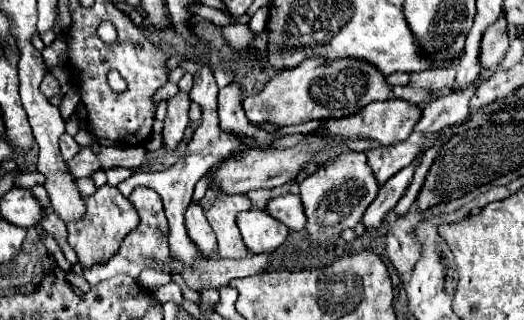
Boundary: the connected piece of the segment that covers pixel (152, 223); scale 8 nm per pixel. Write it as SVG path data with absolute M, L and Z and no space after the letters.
M135 187L133 193L129 195L129 201L133 203L133 207L139 213L139 227L135 227L123 239L119 251L107 261L107 265L95 265L93 269L85 269L85 279L89 281L91 286L95 286L99 281L119 274L139 277L139 273L143 269L147 269L151 265L151 261L161 261L161 263L167 263L169 261L169 247L167 247L167 239L165 239L167 219L165 219L165 213L163 213L161 197L153 189L149 189L149 187Z

